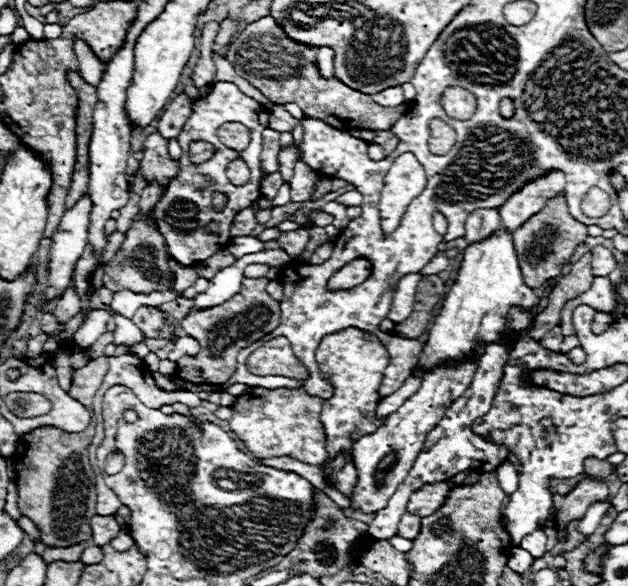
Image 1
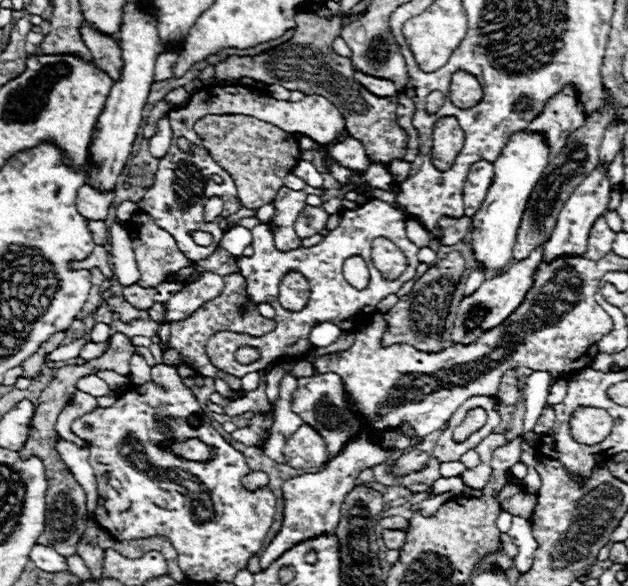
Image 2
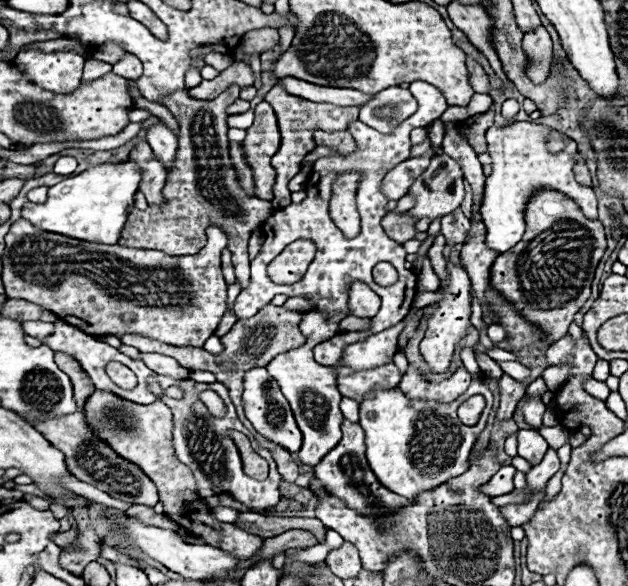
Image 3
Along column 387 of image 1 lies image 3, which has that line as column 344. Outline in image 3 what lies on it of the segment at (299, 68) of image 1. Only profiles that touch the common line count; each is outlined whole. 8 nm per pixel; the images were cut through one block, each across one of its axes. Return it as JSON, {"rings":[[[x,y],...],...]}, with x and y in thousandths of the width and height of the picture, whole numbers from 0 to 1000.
{"rings":[[[436,147],[427,160],[424,160],[424,174],[433,177],[439,198],[443,198],[443,215],[449,225],[449,246],[443,253],[443,259],[433,266],[433,283],[439,287],[439,314],[436,314],[436,341],[433,341],[433,355],[452,355],[462,348],[462,324],[459,324],[459,311],[462,304],[468,304],[478,290],[478,280],[484,273],[484,266],[490,259],[500,256],[500,225],[503,222],[551,222],[561,208],[570,205],[570,191],[573,181],[554,181],[554,184],[541,184],[541,181],[529,181],[529,177],[506,177],[506,174],[494,174],[475,164],[465,164],[459,157],[452,157],[446,147]]]}

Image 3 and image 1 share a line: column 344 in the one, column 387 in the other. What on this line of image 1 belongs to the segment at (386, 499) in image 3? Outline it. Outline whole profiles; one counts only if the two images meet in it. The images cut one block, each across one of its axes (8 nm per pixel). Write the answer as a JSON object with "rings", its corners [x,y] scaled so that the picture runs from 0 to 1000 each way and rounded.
{"rings":[[[748,618],[745,621],[713,621],[713,625],[694,628],[691,635],[678,638],[669,666],[659,676],[653,676],[643,686],[643,693],[637,693],[615,717],[615,724],[608,724],[596,741],[576,744],[573,751],[567,751],[561,765],[561,778],[564,778],[561,785],[570,805],[570,823],[557,846],[564,870],[592,877],[592,874],[608,870],[618,860],[634,826],[650,812],[662,778],[669,775],[678,741],[707,713],[720,683],[739,672],[739,666],[752,652],[755,635],[758,635],[758,621],[748,621]]]}

